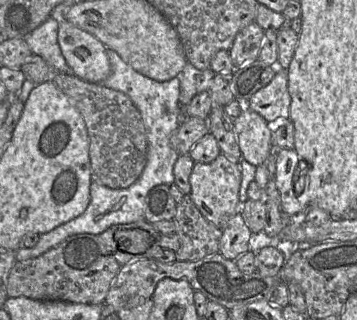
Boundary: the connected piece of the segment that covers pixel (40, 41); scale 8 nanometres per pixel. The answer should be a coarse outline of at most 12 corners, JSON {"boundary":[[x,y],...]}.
{"boundary":[[48,17],[23,38],[57,71],[74,74],[58,44],[58,21]]}

